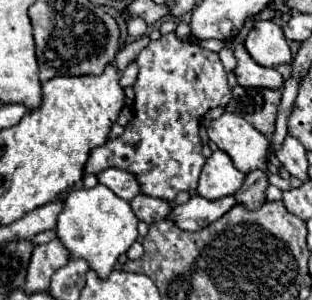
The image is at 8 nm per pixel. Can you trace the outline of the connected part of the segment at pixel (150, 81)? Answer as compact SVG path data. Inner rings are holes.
M175 33L163 35L159 41L151 41L137 57L139 77L133 85L135 89L135 113L125 125L125 133L119 139L109 139L105 145L91 151L85 165L85 173L99 173L107 167L119 167L137 175L141 193L151 197L161 197L173 201L179 191L197 189L205 157L201 155L199 141L199 119L213 107L227 105L231 99L231 87L227 85L227 73L217 57L217 53L207 51L199 45L185 43L175 37Z

